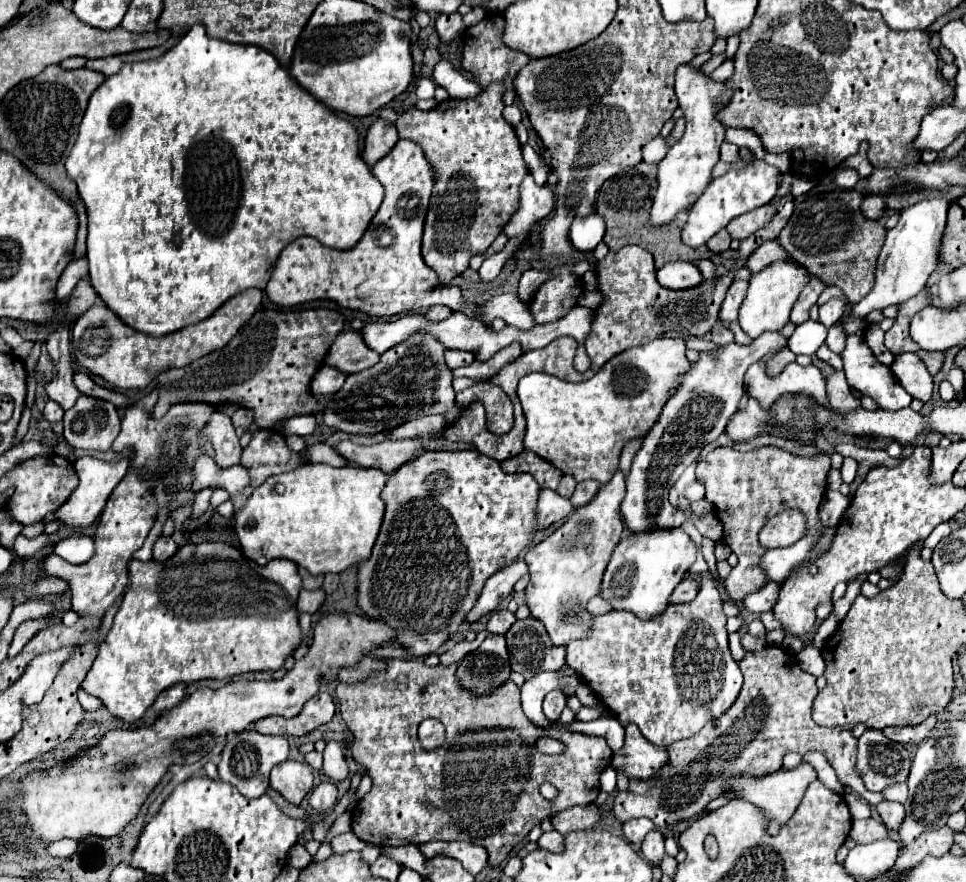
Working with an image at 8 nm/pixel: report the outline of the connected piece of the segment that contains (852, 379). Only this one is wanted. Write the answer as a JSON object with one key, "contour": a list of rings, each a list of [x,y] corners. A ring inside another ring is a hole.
{"contour":[[[858,330],[856,334],[846,336],[846,348],[840,354],[842,362],[844,362],[844,372],[846,372],[848,384],[854,390],[870,396],[882,410],[902,410],[902,408],[908,408],[910,402],[912,402],[912,396],[900,386],[900,382],[896,382],[896,378],[892,378],[892,370],[876,360],[876,356],[868,348],[868,344],[866,344],[862,334],[864,334],[864,330]]]}

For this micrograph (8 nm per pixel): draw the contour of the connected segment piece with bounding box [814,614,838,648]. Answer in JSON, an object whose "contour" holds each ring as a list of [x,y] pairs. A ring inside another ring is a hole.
{"contour":[[[830,614],[822,624],[820,624],[820,628],[818,628],[818,632],[814,634],[814,646],[816,648],[820,648],[822,644],[824,644],[824,640],[828,638],[828,636],[832,636],[832,632],[838,628],[838,620],[836,620],[836,616],[834,614]]]}

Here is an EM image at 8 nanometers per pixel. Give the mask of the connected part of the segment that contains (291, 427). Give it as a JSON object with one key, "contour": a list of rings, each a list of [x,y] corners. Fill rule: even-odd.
{"contour":[[[313,414],[306,416],[294,416],[289,418],[283,429],[284,435],[298,435],[306,438],[308,434],[312,434],[317,426],[316,417]]]}

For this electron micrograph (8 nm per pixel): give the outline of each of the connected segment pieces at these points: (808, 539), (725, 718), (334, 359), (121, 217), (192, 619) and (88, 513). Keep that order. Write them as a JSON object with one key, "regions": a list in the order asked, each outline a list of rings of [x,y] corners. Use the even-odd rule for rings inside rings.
{"regions":[[[[814,532],[814,534],[806,534],[804,538],[800,538],[796,544],[792,544],[788,548],[766,550],[764,556],[760,558],[760,570],[772,582],[782,584],[782,580],[786,580],[786,574],[790,574],[792,566],[796,566],[796,564],[800,564],[800,560],[808,558],[808,554],[816,546],[818,538],[820,536],[816,536],[816,532]]],[[[766,646],[760,652],[746,652],[746,656],[738,662],[738,666],[740,666],[740,670],[744,674],[744,686],[742,686],[736,702],[722,716],[708,720],[706,726],[700,732],[696,732],[694,736],[678,740],[678,742],[666,746],[668,764],[664,764],[656,772],[658,778],[630,780],[628,790],[616,794],[616,798],[614,798],[614,814],[616,814],[616,818],[620,822],[646,816],[646,818],[650,818],[656,824],[656,828],[668,828],[668,826],[676,826],[678,822],[694,820],[698,814],[702,814],[706,810],[708,802],[712,802],[718,796],[728,792],[726,784],[734,776],[752,776],[752,778],[768,776],[768,774],[780,770],[782,758],[788,752],[798,752],[800,756],[804,756],[806,752],[812,752],[812,750],[822,752],[826,756],[826,760],[830,762],[830,766],[836,770],[838,780],[844,786],[850,786],[856,794],[860,794],[872,806],[876,806],[882,800],[882,794],[870,792],[864,782],[862,782],[862,778],[856,774],[854,764],[857,761],[857,739],[854,738],[852,730],[846,730],[842,726],[824,728],[824,726],[818,726],[810,718],[812,700],[816,698],[816,676],[804,672],[800,668],[798,660],[794,662],[778,646]]],[[[342,330],[328,350],[328,364],[336,366],[344,374],[366,370],[378,362],[378,354],[366,346],[360,334]]],[[[194,24],[186,36],[160,58],[134,64],[128,62],[120,68],[120,72],[106,78],[104,84],[96,88],[80,122],[76,144],[66,158],[66,174],[76,182],[78,194],[88,212],[86,258],[90,264],[90,282],[96,294],[114,314],[120,316],[120,320],[124,320],[124,324],[150,336],[164,336],[196,324],[212,316],[214,310],[218,310],[228,298],[244,292],[246,288],[266,288],[270,270],[280,250],[296,236],[312,236],[336,250],[352,248],[362,238],[384,198],[382,184],[360,158],[358,134],[350,122],[336,116],[312,94],[308,94],[264,48],[208,38],[202,24]],[[174,234],[180,236],[180,244],[174,244]]],[[[202,542],[182,546],[180,558],[174,558],[174,564],[172,560],[130,560],[128,572],[130,588],[124,594],[114,624],[106,640],[100,644],[98,656],[82,682],[82,688],[88,694],[100,698],[108,712],[124,722],[140,720],[156,696],[176,682],[190,684],[204,678],[222,680],[244,672],[276,672],[302,640],[296,610],[302,580],[296,564],[290,560],[270,560],[266,566],[260,566],[224,542]]],[[[94,456],[76,458],[74,468],[76,468],[76,472],[78,472],[80,484],[78,484],[78,488],[70,494],[70,498],[58,508],[56,516],[58,516],[66,526],[72,526],[72,528],[76,528],[76,530],[88,528],[88,526],[98,518],[98,514],[104,510],[108,496],[112,494],[112,490],[116,488],[116,484],[124,478],[128,466],[130,466],[130,458],[128,458],[128,456],[124,456],[124,458],[116,460],[116,462],[106,462],[106,460],[100,460],[100,458],[94,458]]]]}

